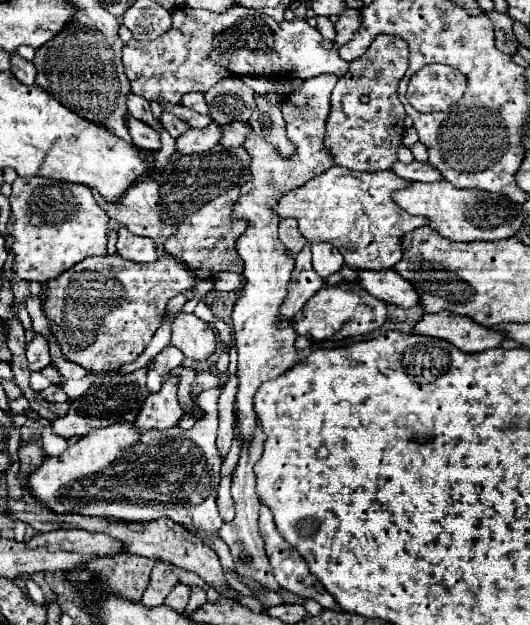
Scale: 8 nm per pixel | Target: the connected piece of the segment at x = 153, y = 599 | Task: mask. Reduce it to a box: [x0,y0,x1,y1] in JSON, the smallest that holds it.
[141,563,179,607]

